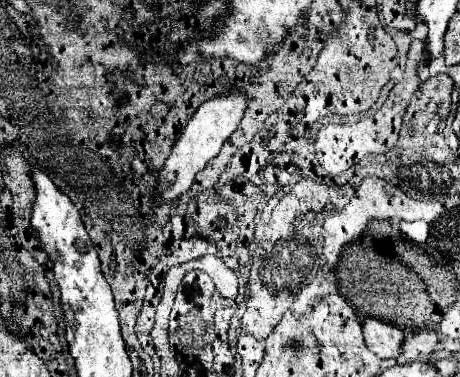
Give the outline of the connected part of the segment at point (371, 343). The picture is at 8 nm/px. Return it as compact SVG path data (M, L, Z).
M366 318L364 324L364 340L366 346L380 358L398 358L402 354L404 346L404 334L402 330L380 322L376 318Z

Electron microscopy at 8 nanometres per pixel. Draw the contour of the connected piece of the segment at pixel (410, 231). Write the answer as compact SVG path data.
M400 222L400 228L402 232L414 240L414 242L426 242L428 238L428 224L422 222L422 224L408 224L408 222Z

